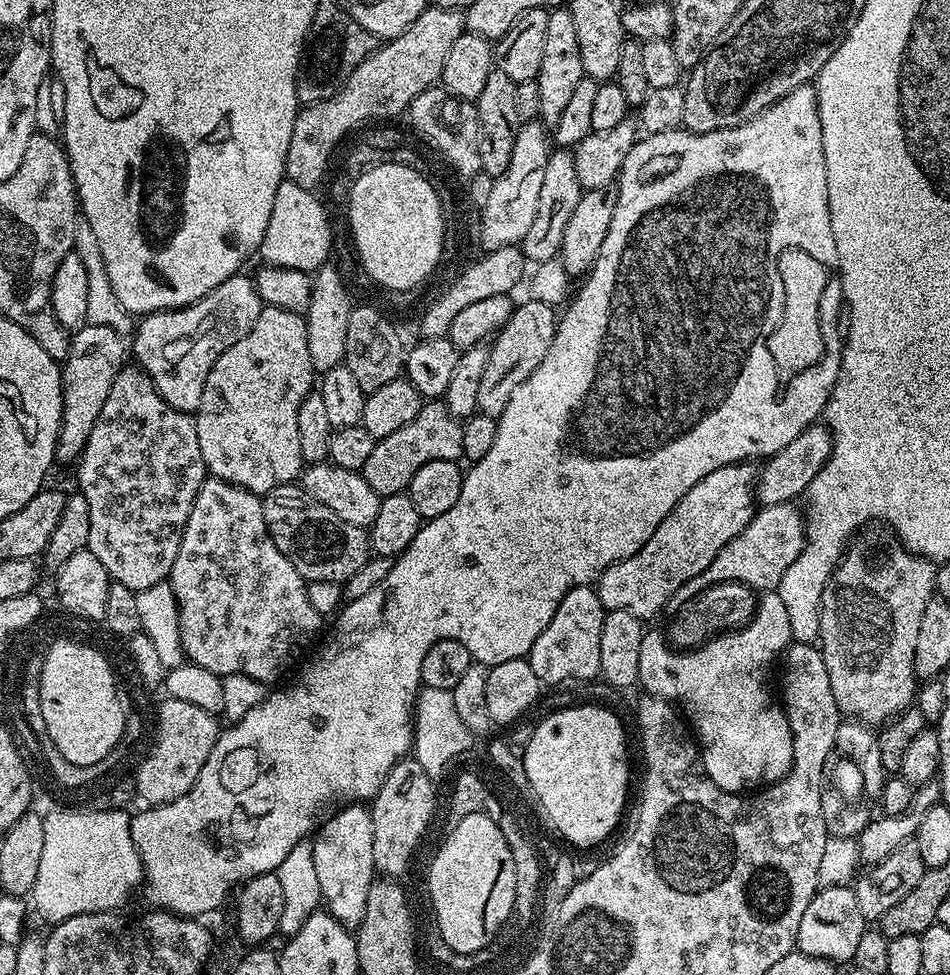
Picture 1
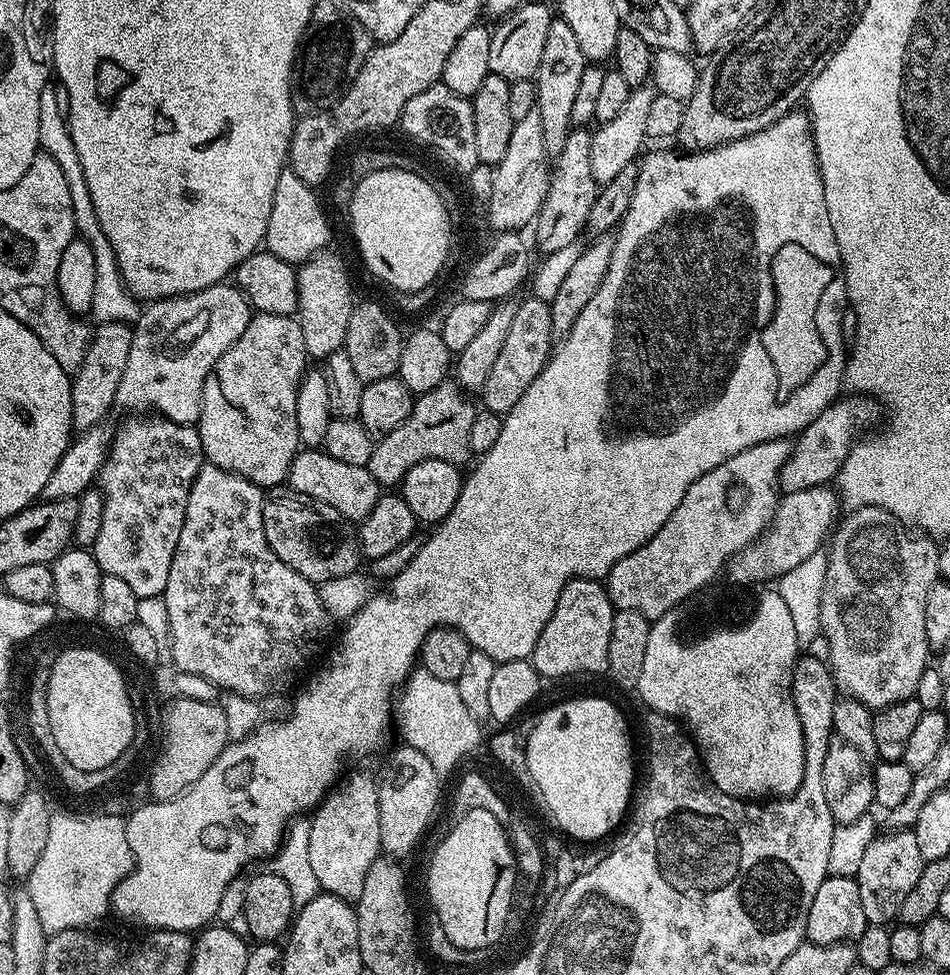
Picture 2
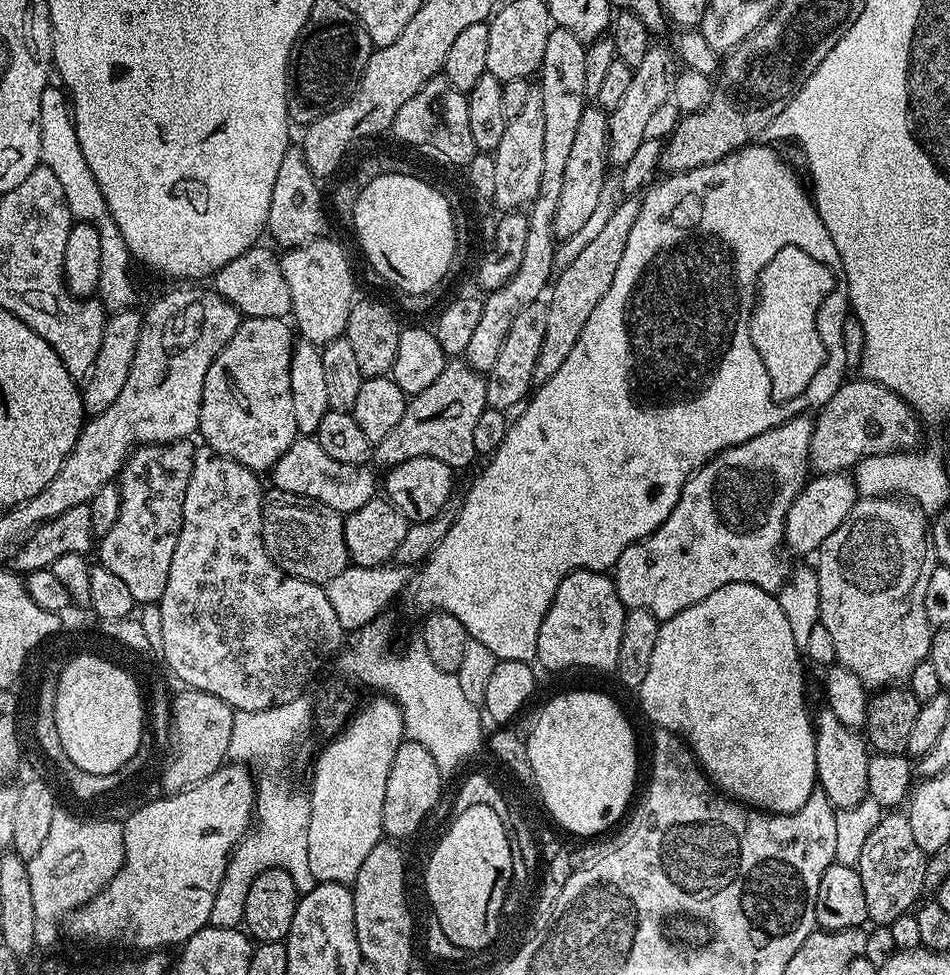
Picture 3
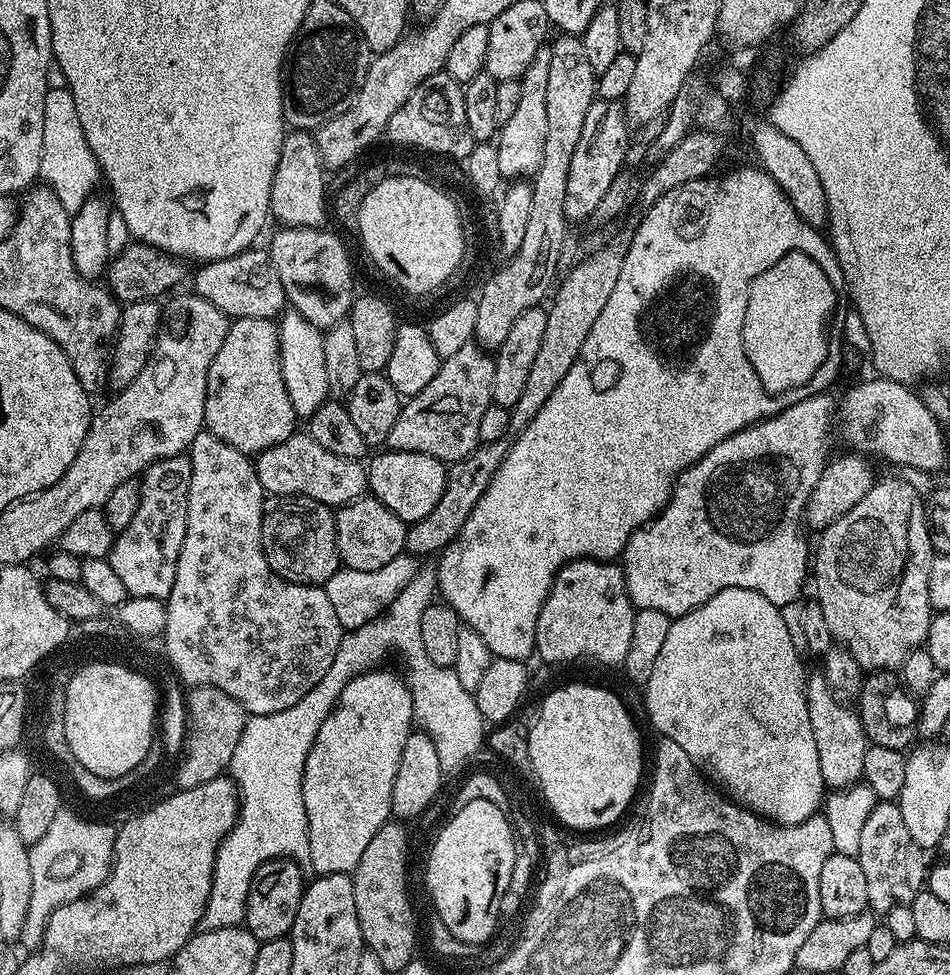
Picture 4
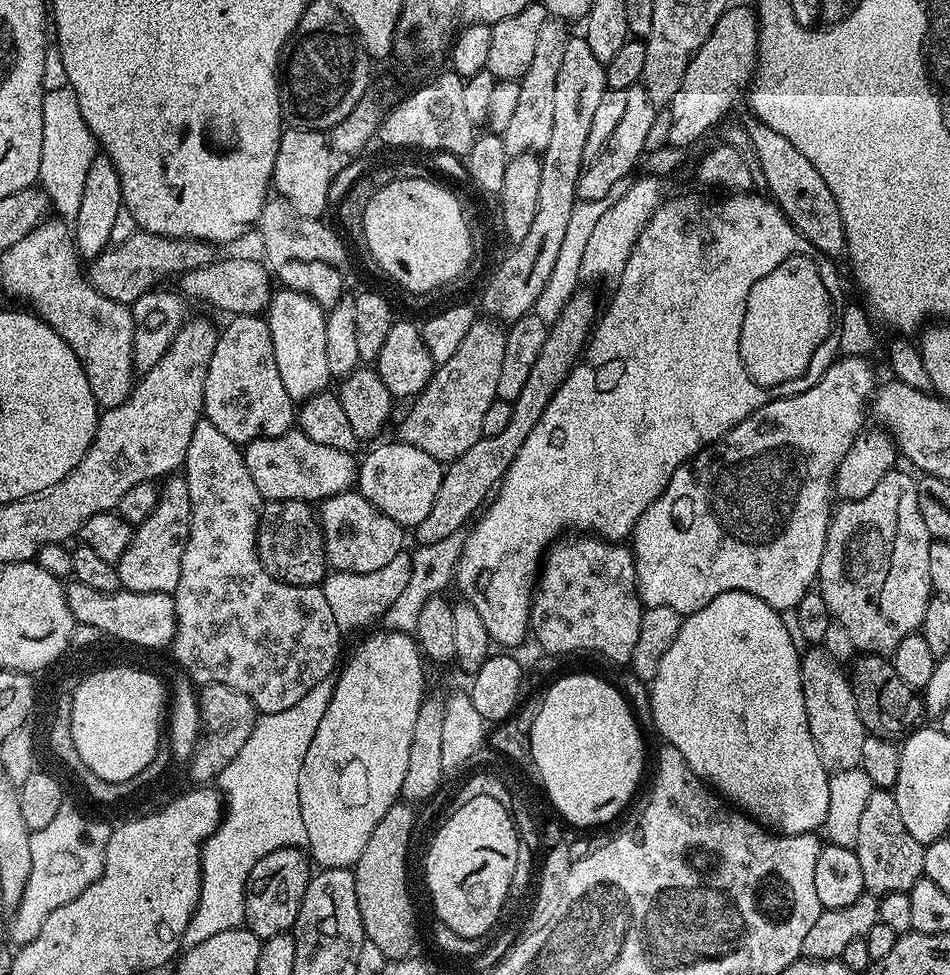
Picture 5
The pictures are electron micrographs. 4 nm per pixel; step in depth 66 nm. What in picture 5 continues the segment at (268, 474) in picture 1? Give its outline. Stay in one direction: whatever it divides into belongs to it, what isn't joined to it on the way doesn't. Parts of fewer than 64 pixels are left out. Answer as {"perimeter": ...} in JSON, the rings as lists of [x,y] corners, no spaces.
{"perimeter":[[[257,314],[254,316],[232,316],[229,321],[225,328],[221,327],[219,329],[214,354],[210,358],[210,370],[206,374],[206,386],[204,387],[203,415],[214,426],[218,426],[218,430],[222,430],[222,434],[226,434],[226,438],[230,438],[235,444],[241,446],[248,444],[252,440],[261,440],[263,436],[266,438],[282,436],[293,427],[294,401],[290,398],[290,394],[286,394],[286,386],[282,386],[282,374],[278,374],[278,362],[274,362],[274,342],[270,338],[267,319],[263,315]]]}

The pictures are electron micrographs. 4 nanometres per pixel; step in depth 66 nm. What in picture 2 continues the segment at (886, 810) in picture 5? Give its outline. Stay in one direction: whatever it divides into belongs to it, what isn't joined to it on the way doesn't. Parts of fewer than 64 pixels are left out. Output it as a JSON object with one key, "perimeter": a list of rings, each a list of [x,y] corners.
{"perimeter":[[[888,830],[885,833],[885,836],[884,833],[877,835],[870,846],[866,846],[866,855],[858,866],[855,878],[858,895],[862,898],[862,911],[866,913],[868,923],[888,926],[899,917],[902,902],[906,902],[906,894],[918,886],[918,878],[922,878],[926,862],[922,858],[915,831]]]}

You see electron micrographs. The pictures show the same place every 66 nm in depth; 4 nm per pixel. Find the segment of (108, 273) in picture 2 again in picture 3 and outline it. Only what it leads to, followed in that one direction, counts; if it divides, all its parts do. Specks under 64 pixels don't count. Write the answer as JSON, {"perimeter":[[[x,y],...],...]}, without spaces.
{"perimeter":[[[50,86],[42,90],[42,110],[40,111],[40,158],[42,163],[58,177],[62,185],[62,194],[68,203],[73,221],[94,226],[98,230],[98,238],[102,238],[102,271],[98,278],[98,299],[109,313],[126,312],[137,307],[136,288],[132,285],[132,276],[128,267],[134,264],[128,253],[122,232],[114,222],[110,210],[106,206],[106,198],[102,198],[102,190],[90,171],[86,157],[82,154],[82,146],[78,146],[76,121],[72,118],[69,97],[60,86]]]}

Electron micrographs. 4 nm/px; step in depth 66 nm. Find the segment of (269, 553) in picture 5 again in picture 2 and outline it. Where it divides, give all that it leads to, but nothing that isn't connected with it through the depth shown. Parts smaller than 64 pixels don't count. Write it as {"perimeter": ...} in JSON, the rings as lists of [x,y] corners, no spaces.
{"perimeter":[[[287,486],[272,495],[265,499],[262,510],[266,542],[270,542],[270,550],[290,570],[298,570],[302,578],[319,586],[334,578],[351,576],[359,569],[356,567],[362,561],[362,553],[357,529],[334,506],[326,506],[326,502],[318,502]]]}

